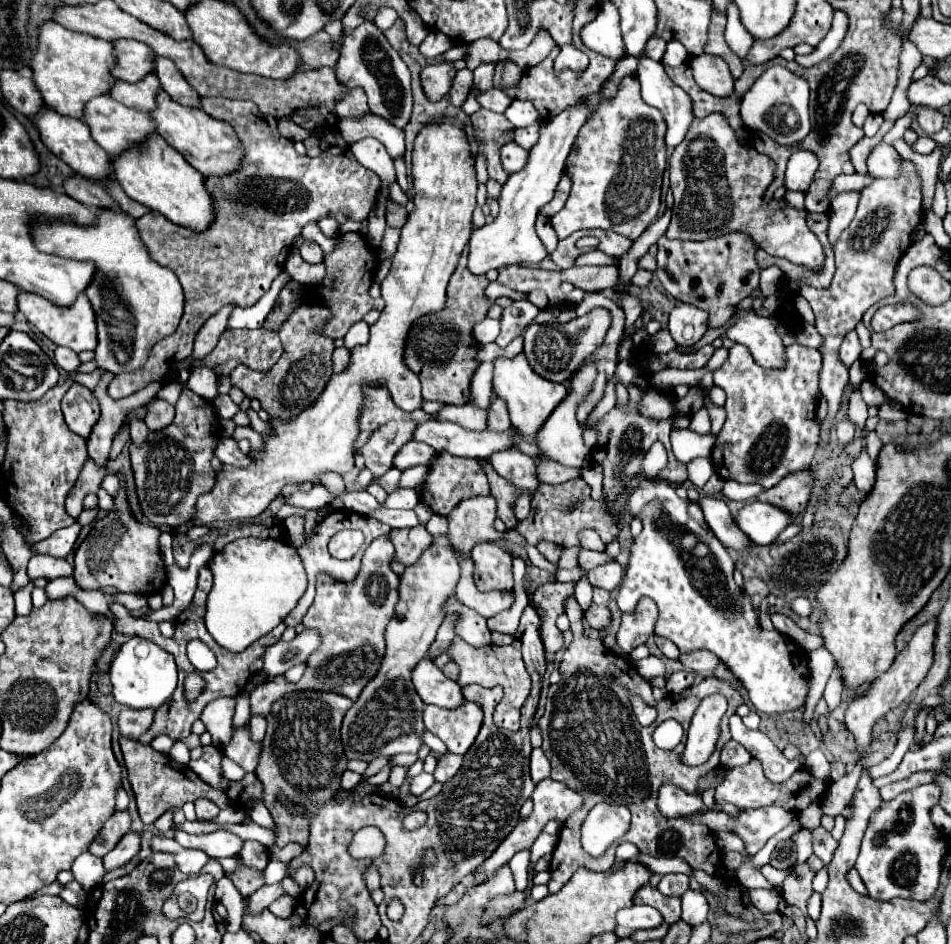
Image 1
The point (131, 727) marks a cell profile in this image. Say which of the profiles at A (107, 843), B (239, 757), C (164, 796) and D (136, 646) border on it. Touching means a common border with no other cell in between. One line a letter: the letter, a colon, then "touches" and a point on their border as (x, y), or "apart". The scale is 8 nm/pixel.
A: apart
B: apart
C: touches (130, 738)
D: touches (139, 709)

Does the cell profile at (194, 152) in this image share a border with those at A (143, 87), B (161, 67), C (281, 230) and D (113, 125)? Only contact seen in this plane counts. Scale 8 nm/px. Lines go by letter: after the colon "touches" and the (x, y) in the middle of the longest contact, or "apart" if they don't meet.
A: touches (154, 101)
B: touches (178, 100)
C: touches (236, 137)
D: touches (152, 121)

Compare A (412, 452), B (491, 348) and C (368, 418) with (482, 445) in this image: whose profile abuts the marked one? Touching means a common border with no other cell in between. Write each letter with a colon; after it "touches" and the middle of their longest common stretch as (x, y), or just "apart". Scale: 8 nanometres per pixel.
A: touches (425, 443)
B: apart
C: touches (426, 420)

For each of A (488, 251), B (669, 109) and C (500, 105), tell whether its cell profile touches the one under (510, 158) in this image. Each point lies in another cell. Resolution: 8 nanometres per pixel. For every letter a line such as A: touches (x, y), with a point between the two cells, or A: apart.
A: touches (524, 166)
B: apart
C: apart

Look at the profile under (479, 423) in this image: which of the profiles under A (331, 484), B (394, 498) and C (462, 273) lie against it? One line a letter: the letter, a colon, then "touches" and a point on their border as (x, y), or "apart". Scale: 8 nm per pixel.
A: apart
B: apart
C: touches (456, 404)

